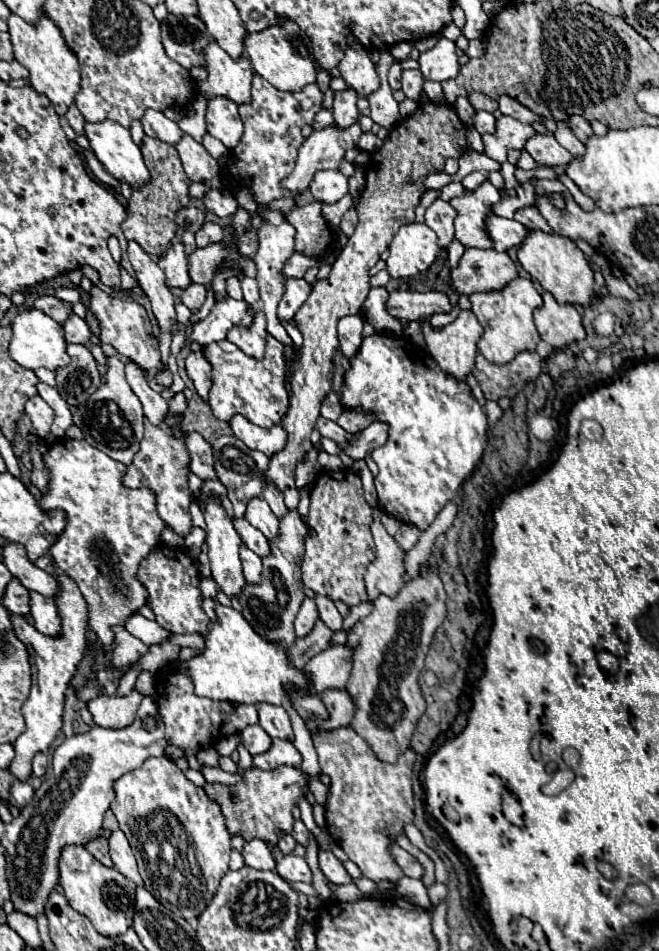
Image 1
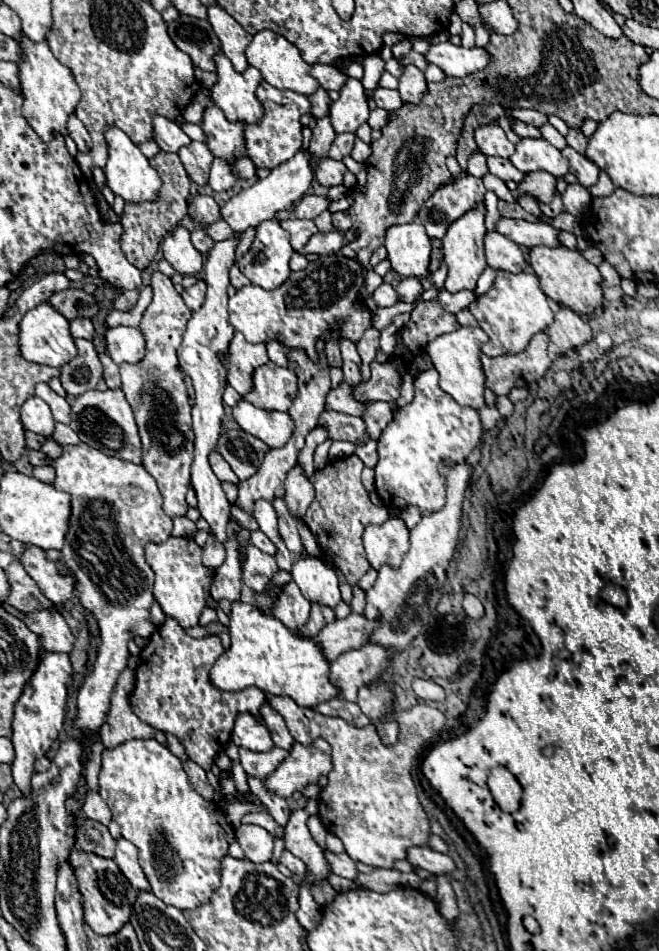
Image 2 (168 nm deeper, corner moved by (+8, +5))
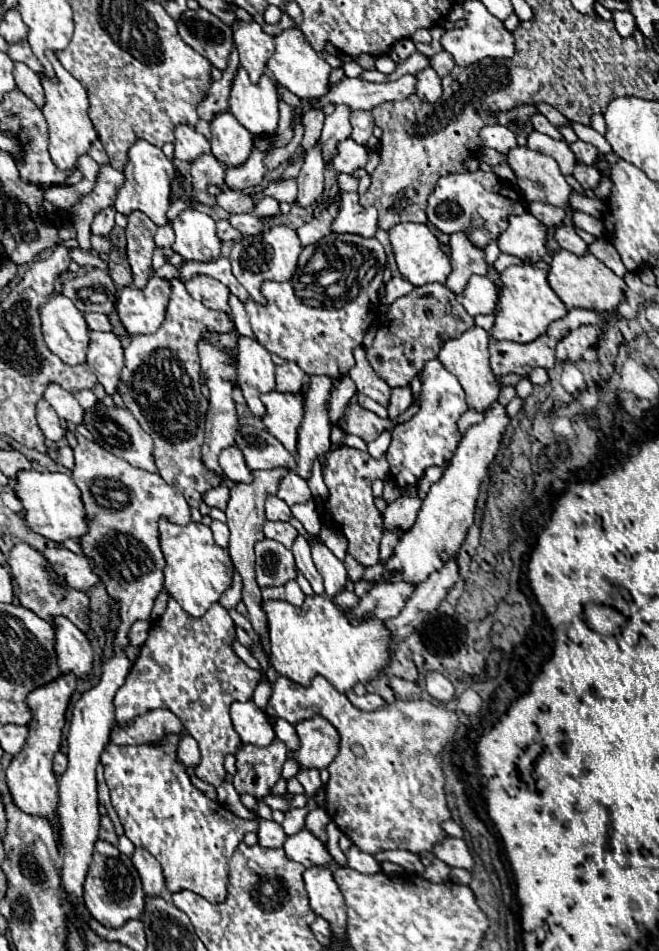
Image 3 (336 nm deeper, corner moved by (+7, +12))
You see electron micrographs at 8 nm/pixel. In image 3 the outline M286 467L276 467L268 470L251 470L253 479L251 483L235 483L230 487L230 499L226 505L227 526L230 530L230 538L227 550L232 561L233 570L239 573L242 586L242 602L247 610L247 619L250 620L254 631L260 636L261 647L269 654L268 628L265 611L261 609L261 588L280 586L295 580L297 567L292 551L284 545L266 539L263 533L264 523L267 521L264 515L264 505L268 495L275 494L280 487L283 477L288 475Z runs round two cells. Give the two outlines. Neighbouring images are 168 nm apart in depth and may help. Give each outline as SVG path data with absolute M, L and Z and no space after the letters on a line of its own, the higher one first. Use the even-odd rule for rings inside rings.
M276 467L268 470L251 470L253 479L251 483L235 483L230 487L230 499L226 505L227 526L230 530L230 538L227 550L232 561L233 570L239 573L242 586L242 602L247 610L247 619L250 620L254 631L260 636L261 647L269 654L268 628L265 611L261 609L261 587L255 578L255 543L265 538L263 533L264 523L267 521L264 515L264 505L268 495L275 494L280 487L283 477L288 475L286 467Z
M272 539L255 543L255 578L259 587L284 585L295 580L297 572L290 549Z

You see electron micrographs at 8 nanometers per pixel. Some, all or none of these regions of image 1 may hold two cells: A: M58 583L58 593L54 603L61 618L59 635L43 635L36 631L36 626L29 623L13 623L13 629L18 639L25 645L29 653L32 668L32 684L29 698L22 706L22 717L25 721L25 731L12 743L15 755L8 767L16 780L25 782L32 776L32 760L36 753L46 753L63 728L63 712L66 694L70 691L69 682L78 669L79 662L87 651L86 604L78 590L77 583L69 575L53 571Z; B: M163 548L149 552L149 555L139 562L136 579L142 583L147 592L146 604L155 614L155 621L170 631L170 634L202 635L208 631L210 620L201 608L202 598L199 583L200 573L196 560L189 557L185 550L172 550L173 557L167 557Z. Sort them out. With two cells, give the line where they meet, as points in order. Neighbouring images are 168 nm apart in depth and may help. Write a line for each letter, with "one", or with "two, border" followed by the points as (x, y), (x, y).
A: one
B: one

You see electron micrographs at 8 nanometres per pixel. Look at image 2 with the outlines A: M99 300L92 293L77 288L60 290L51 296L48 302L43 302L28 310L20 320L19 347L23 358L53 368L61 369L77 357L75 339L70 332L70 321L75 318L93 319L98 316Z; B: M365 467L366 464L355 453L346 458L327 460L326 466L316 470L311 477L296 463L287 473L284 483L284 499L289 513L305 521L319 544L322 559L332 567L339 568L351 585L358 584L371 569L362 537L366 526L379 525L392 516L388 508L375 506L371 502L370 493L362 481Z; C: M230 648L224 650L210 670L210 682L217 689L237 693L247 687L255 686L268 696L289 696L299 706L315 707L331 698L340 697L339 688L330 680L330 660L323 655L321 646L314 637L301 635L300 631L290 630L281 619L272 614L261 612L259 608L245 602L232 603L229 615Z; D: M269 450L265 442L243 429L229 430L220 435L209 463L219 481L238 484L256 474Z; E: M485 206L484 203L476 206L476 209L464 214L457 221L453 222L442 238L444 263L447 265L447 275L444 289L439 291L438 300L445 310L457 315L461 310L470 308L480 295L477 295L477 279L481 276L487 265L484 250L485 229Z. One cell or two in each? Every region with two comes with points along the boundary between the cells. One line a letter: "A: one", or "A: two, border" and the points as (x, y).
A: two, border (48, 303), (60, 311), (69, 321)
B: two, border (310, 477), (309, 480), (312, 483), (315, 494), (302, 518)
C: one
D: two, border (216, 451), (229, 465), (240, 480)
E: two, border (443, 289), (449, 292), (461, 289), (474, 291)

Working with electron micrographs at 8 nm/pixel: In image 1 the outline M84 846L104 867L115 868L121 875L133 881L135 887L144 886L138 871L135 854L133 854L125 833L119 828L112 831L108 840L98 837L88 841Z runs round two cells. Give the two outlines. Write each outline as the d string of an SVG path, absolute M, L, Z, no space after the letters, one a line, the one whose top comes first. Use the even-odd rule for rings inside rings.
M119 828L116 831L112 831L111 837L108 839L108 846L110 859L112 859L116 871L133 881L135 887L144 886L138 871L135 854L133 854L125 833L120 831Z
M94 838L91 841L88 841L86 845L87 851L99 861L104 867L114 868L112 859L109 855L109 846L108 840L105 838Z

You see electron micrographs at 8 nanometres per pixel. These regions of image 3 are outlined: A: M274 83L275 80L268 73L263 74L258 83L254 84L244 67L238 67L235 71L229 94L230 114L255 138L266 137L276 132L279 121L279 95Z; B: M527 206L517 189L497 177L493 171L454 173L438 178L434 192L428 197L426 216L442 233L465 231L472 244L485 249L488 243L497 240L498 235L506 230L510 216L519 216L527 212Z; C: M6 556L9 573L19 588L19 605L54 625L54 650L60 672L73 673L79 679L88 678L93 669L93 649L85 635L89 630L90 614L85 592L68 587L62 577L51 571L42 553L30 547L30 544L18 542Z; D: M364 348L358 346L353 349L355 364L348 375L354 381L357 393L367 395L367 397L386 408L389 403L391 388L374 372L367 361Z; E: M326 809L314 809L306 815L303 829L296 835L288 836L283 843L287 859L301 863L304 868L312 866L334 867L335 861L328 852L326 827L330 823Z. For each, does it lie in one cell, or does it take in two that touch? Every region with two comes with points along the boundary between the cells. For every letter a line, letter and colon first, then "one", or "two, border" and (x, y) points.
A: one
B: one
C: two, border (53, 623), (52, 619), (61, 614), (84, 632)
D: one
E: two, border (303, 829), (305, 828), (311, 832), (324, 844)

